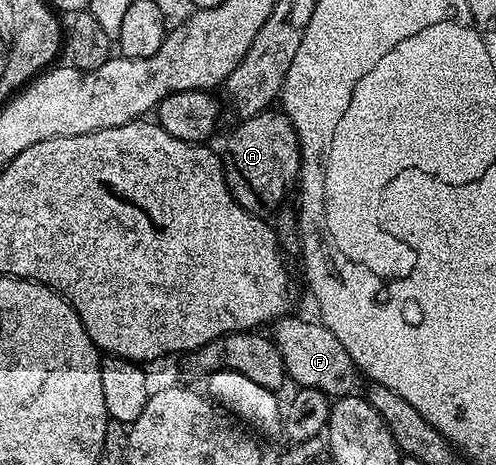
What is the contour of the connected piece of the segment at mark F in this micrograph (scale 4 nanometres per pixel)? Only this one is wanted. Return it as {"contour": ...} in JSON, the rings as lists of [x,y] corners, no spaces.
{"contour":[[[288,315],[274,322],[273,340],[277,351],[281,351],[281,359],[287,368],[288,378],[296,386],[304,389],[320,389],[332,399],[349,397],[356,392],[361,382],[359,368],[353,363],[349,351],[341,347],[337,335],[329,331],[318,319],[306,321],[303,317]]]}

